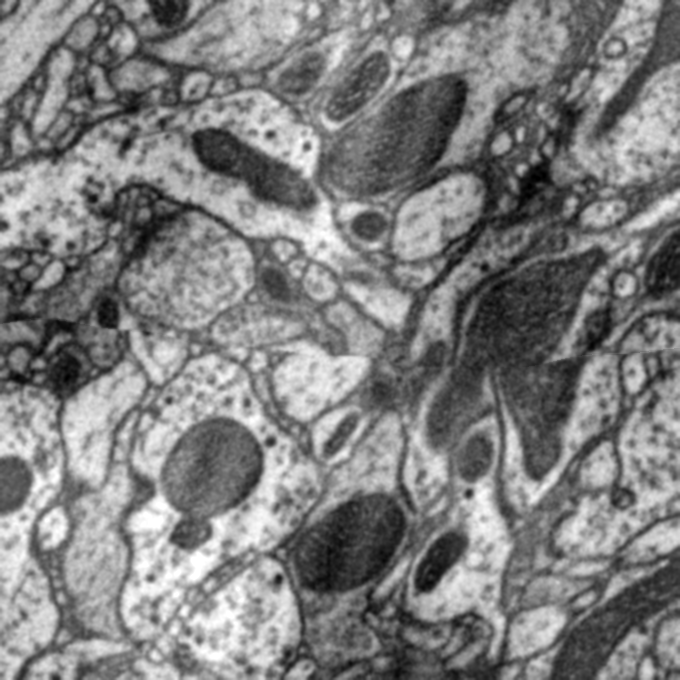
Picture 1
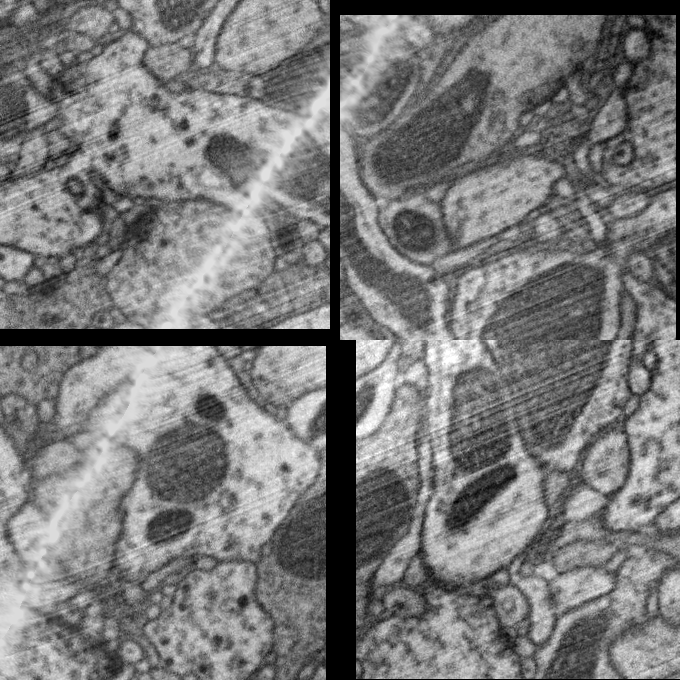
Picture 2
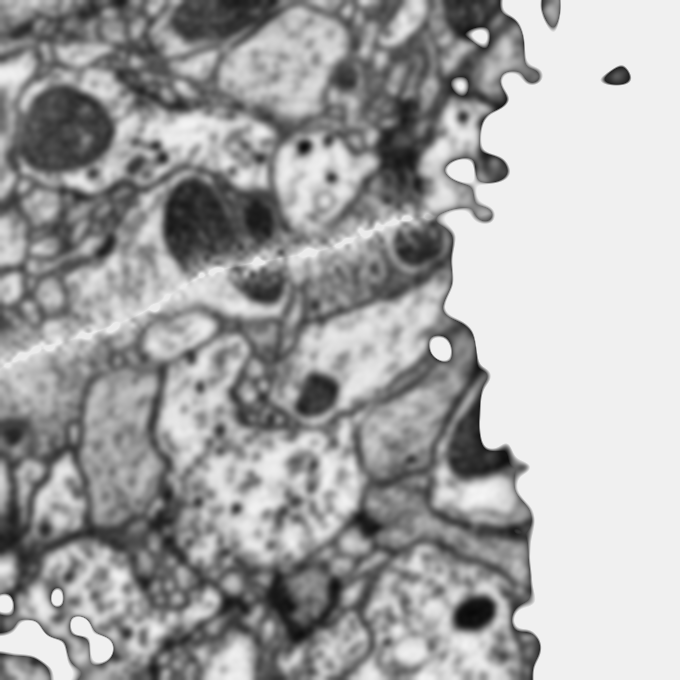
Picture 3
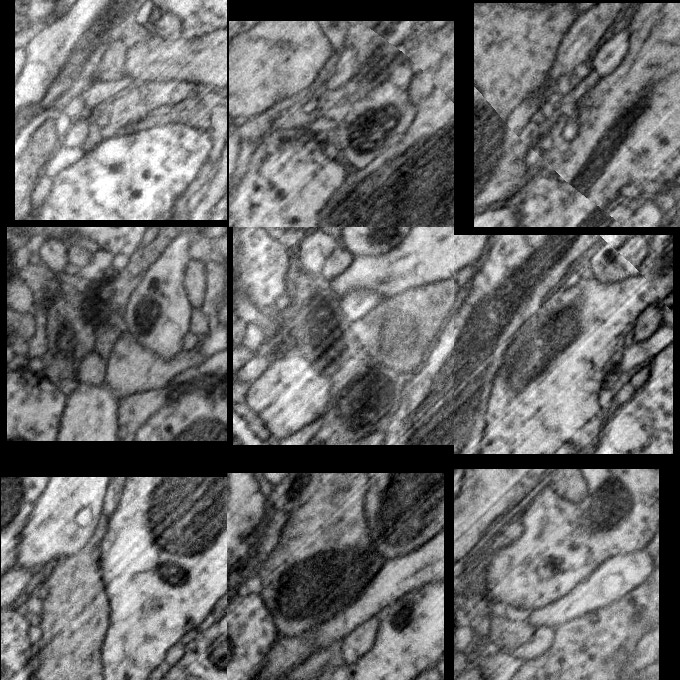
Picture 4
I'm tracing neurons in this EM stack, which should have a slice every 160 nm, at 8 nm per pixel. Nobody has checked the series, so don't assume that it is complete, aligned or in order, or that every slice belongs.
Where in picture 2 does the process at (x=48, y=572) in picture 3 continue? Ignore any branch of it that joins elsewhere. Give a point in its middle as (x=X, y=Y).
(x=45, y=677)

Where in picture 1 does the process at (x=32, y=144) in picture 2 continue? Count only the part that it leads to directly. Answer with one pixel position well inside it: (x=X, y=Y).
(x=61, y=62)

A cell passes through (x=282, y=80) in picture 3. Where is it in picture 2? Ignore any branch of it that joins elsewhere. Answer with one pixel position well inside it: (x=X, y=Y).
(x=269, y=24)

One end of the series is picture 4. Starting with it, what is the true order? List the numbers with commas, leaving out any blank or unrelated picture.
4, 1, 2, 3

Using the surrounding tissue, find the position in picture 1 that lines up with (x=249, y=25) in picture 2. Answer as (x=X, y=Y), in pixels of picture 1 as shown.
(x=245, y=24)

